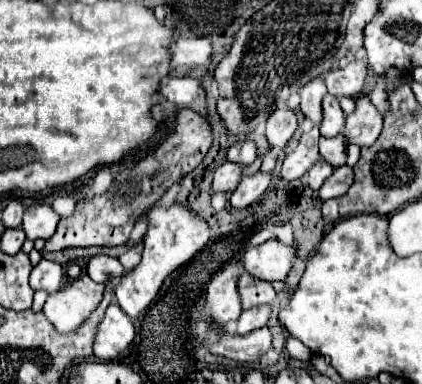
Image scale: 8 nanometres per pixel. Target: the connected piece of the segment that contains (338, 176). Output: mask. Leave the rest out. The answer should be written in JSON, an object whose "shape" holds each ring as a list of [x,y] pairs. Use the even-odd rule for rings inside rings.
{"shape":[[[345,164],[345,166],[337,168],[337,170],[325,180],[325,184],[323,184],[321,190],[319,190],[319,198],[321,198],[321,200],[339,198],[339,196],[343,196],[343,194],[349,190],[351,184],[353,184],[353,170]]]}

